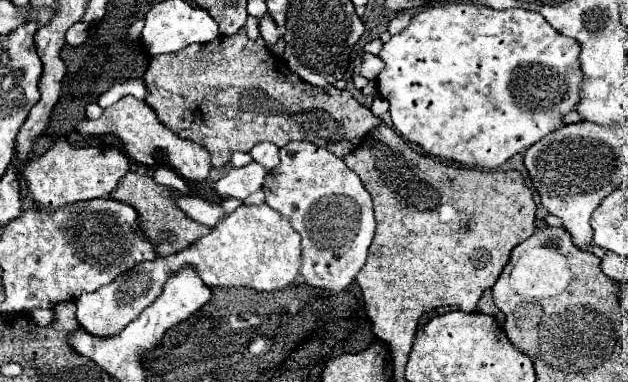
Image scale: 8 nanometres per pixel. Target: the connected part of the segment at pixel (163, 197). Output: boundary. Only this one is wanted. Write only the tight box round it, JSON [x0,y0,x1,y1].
[110,172,212,256]

